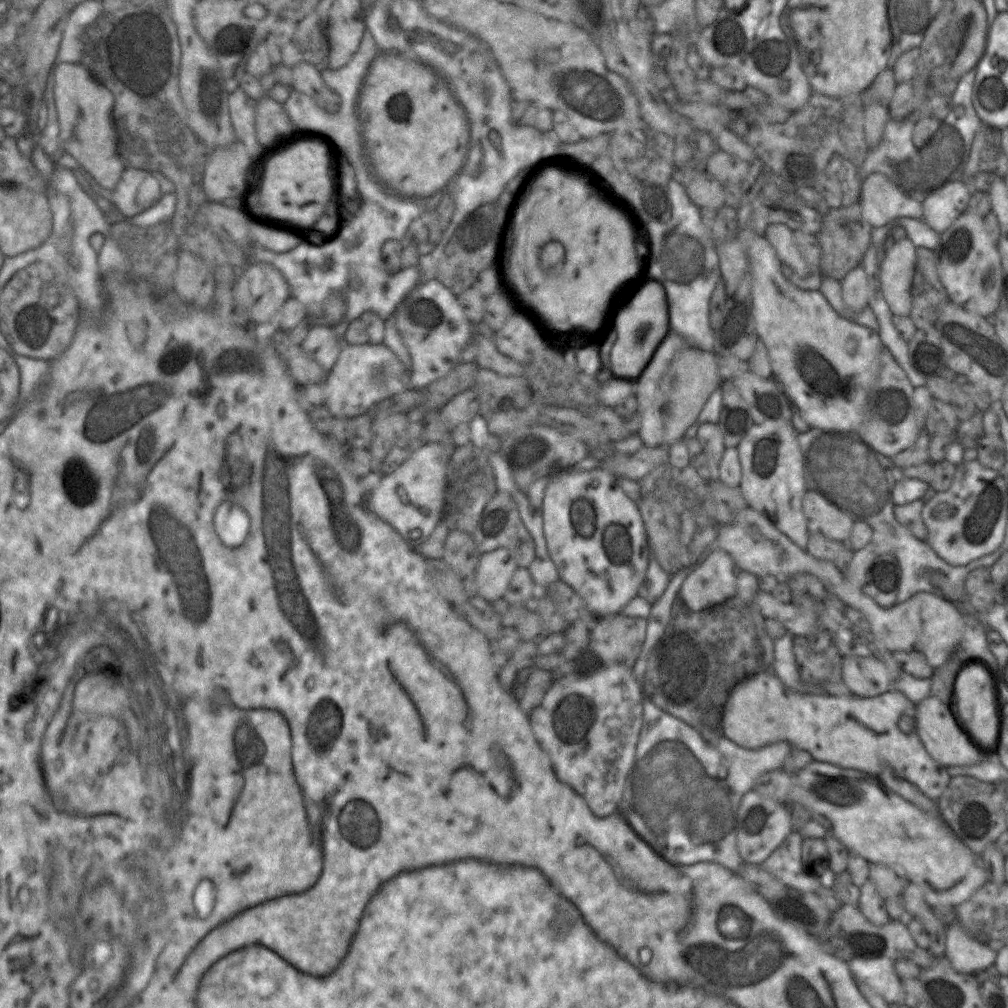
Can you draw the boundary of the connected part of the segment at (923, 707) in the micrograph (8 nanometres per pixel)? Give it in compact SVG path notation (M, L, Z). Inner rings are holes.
M929 695L917 704L919 737L929 755L944 766L968 766L980 762L981 757L971 746L971 740L959 723L954 707Z

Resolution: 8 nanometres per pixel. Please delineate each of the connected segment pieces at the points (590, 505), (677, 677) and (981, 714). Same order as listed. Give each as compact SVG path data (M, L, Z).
M600 466L589 471L566 469L550 477L543 498L543 531L560 580L573 588L598 617L616 615L638 596L651 559L646 529L636 502L620 488L618 478Z
M676 595L670 620L655 643L648 659L641 689L662 711L685 722L695 729L706 743L719 744L725 738L722 731L724 707L732 689L743 679L767 670L763 661L763 651L757 636L752 615L747 604L737 595L726 601L701 611L693 611L680 595Z
M970 667L959 676L956 687L960 715L984 746L997 749L1001 730L990 677L982 669Z

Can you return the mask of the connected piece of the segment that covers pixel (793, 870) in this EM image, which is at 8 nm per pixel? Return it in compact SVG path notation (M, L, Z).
M797 830L786 837L761 866L787 887L816 893L824 887L820 878L808 875L801 861L804 837Z

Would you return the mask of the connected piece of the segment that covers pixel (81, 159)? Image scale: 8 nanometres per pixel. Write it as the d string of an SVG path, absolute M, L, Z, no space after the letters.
M63 63L53 69L54 102L61 145L100 186L112 190L126 167L117 151L114 96L80 63Z

